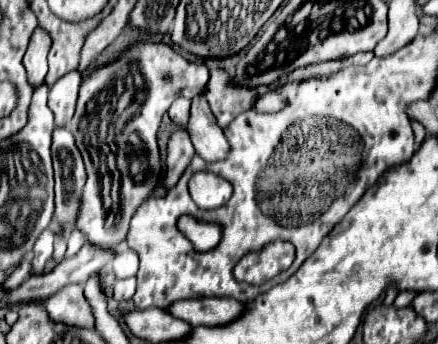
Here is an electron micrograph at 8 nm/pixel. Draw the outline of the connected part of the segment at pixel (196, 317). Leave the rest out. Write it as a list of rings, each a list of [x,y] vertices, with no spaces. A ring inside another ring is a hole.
[[[204,298],[204,300],[180,300],[166,308],[168,314],[188,322],[190,326],[222,326],[244,310],[242,302],[224,298]]]

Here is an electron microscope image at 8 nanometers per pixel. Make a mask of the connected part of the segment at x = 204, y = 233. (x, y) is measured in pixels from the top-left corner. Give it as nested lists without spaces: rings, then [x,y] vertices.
[[[180,216],[178,228],[200,252],[208,252],[210,248],[216,248],[216,244],[222,240],[222,226],[216,222],[202,222],[192,216]]]

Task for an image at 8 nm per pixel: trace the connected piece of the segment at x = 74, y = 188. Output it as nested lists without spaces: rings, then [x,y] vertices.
[[[66,128],[52,132],[52,162],[56,180],[56,212],[54,222],[58,232],[68,234],[74,228],[76,212],[80,208],[80,196],[86,180],[86,170],[72,134]]]

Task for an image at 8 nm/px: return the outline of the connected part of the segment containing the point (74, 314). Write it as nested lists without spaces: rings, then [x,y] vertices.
[[[68,284],[60,288],[56,294],[40,300],[40,304],[54,322],[62,322],[68,326],[86,326],[86,328],[94,326],[90,306],[84,300],[80,284]]]

